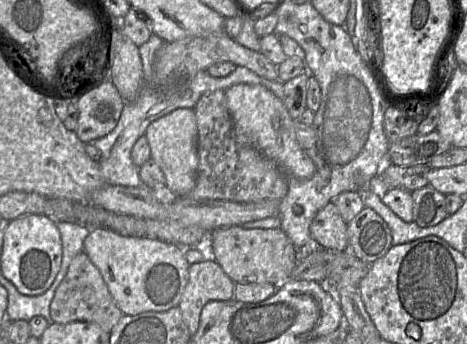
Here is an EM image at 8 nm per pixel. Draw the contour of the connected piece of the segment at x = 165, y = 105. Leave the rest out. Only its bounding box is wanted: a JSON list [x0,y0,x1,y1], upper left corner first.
[91,33,263,187]

